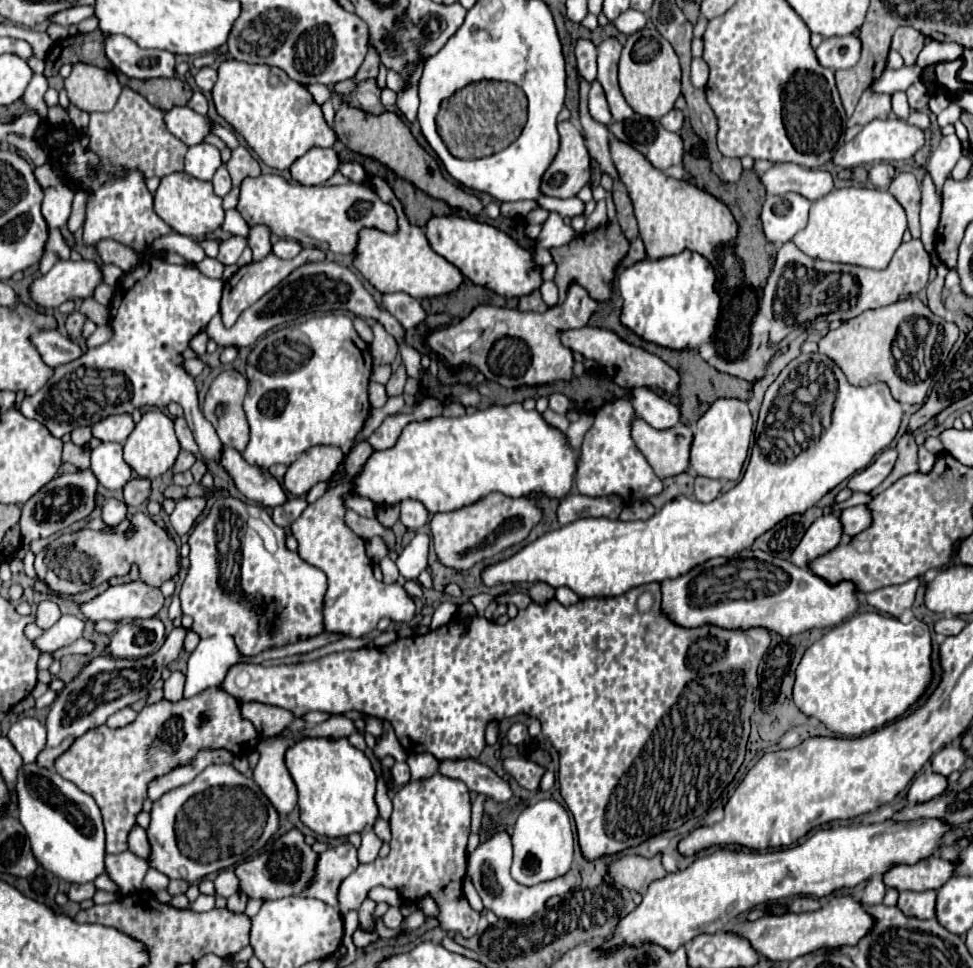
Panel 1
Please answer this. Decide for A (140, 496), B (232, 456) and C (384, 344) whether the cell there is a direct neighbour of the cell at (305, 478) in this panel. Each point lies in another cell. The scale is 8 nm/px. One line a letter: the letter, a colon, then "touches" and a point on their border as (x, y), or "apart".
A: apart
B: touches (284, 489)
C: apart

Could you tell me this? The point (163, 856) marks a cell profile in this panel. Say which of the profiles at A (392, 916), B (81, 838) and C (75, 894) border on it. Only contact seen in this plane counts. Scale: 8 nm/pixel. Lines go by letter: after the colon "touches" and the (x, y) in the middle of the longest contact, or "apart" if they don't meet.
A: apart
B: apart
C: apart

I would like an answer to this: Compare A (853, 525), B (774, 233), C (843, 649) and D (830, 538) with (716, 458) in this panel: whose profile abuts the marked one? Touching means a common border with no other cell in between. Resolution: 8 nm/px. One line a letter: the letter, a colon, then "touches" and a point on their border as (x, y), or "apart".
A: apart
B: apart
C: apart
D: apart

